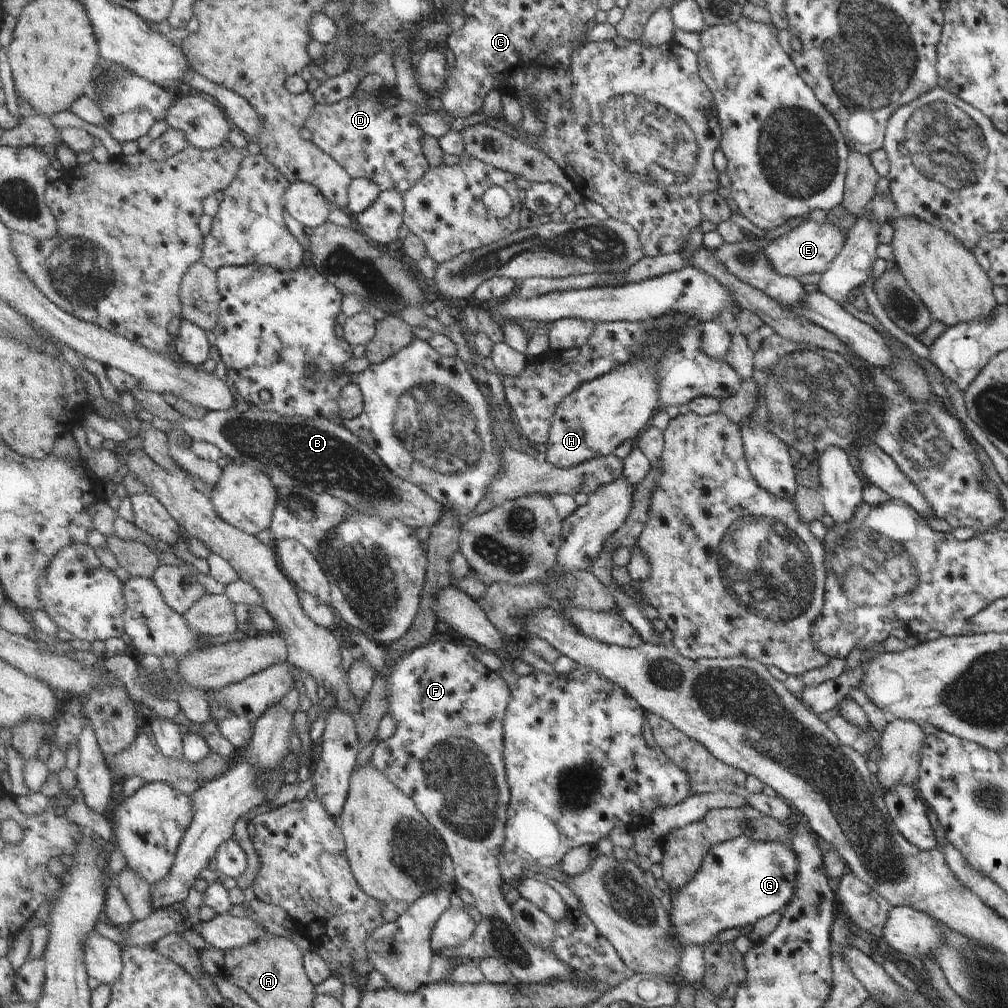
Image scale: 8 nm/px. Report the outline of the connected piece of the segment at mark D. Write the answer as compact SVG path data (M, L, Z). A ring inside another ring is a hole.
M382 92L365 100L359 100L353 94L337 103L316 104L305 127L310 129L312 141L345 167L354 179L369 178L380 186L381 191L399 190L404 193L411 190L430 169L423 152L425 132L415 122L415 116L438 108L436 103L423 108L407 100L385 96Z

